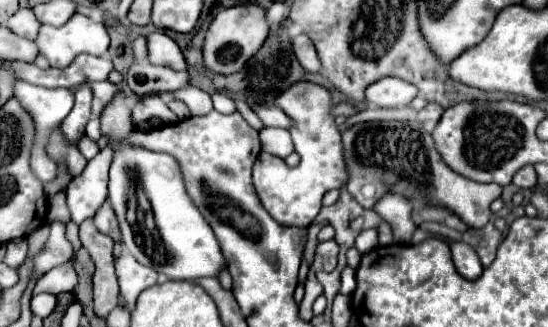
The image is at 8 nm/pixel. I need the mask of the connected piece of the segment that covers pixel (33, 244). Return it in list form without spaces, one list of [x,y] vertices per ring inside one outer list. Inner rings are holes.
[[[43,225],[43,227],[39,227],[35,233],[31,233],[31,235],[27,237],[27,239],[29,239],[29,255],[27,255],[27,257],[35,255],[35,253],[45,245],[47,237],[49,237],[49,225]]]

